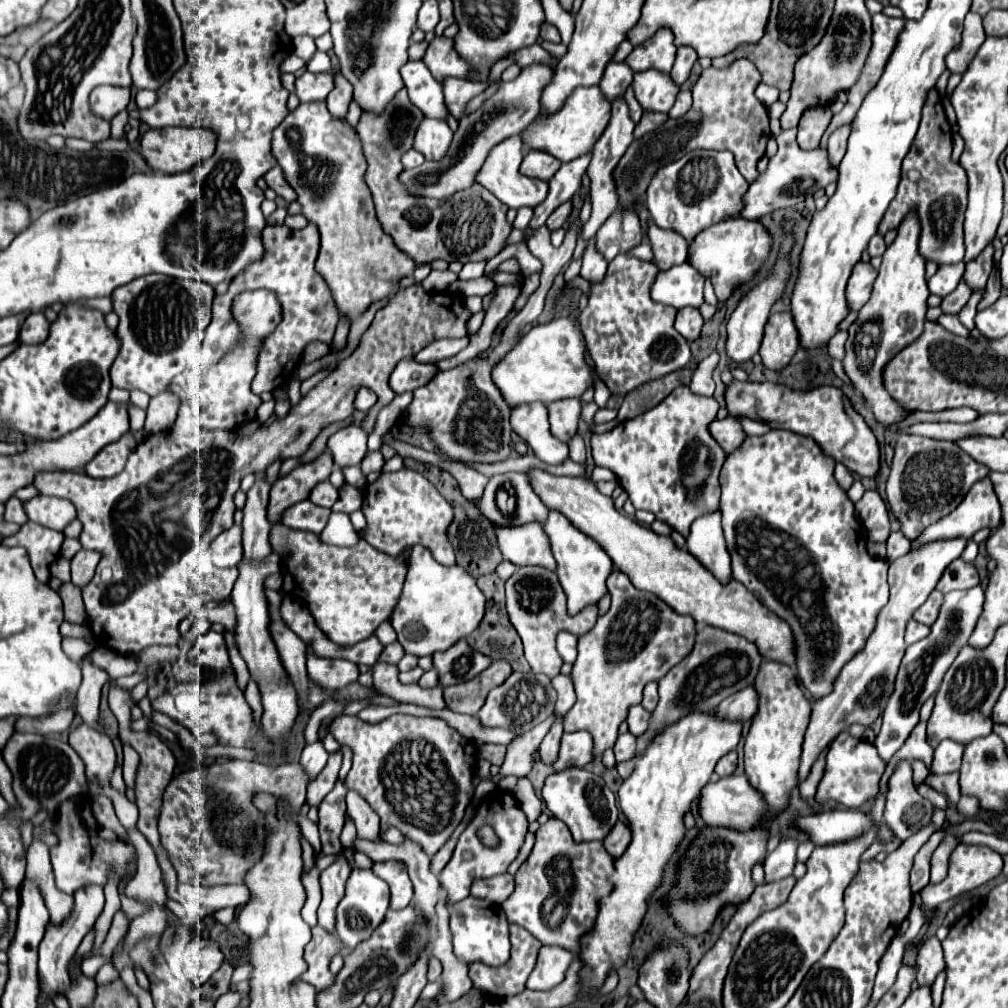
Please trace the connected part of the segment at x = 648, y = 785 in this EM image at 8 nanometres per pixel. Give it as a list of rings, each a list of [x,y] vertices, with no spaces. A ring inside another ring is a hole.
[[[715,710],[691,712],[655,734],[651,744],[643,750],[633,774],[623,780],[617,798],[629,820],[633,840],[625,854],[615,862],[615,890],[599,902],[595,928],[581,940],[579,958],[585,962],[585,968],[581,970],[581,984],[585,986],[585,992],[597,990],[609,970],[619,968],[627,960],[633,934],[647,912],[647,898],[659,886],[665,862],[685,836],[683,814],[689,812],[691,804],[699,796],[699,788],[709,782],[717,760],[739,744],[741,730],[741,722],[717,718]]]

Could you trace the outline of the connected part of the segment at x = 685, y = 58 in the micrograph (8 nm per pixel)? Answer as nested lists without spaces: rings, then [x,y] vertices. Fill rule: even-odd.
[[[687,46],[677,48],[677,58],[675,58],[675,64],[671,70],[671,80],[677,86],[681,86],[689,78],[689,72],[691,72],[695,60],[697,60],[697,54],[693,48],[687,48]]]

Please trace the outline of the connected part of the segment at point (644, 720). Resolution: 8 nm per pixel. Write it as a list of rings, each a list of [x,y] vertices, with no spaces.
[[[631,706],[631,712],[627,716],[627,724],[629,724],[629,732],[633,736],[641,736],[647,732],[649,726],[649,712],[643,706]]]

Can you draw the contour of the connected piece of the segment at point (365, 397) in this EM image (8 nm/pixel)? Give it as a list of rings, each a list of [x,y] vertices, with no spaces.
[[[361,388],[361,390],[357,392],[357,400],[355,400],[355,408],[357,408],[357,410],[363,410],[363,412],[367,412],[369,408],[373,408],[373,406],[375,406],[377,399],[378,397],[373,392],[373,390],[369,388]]]

